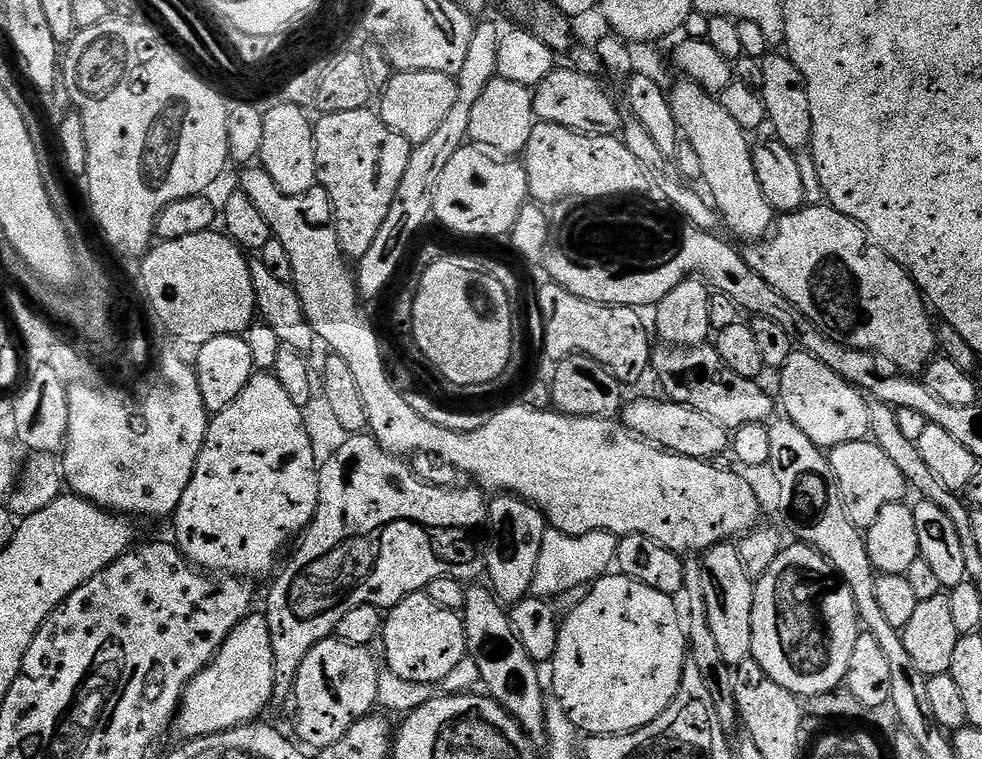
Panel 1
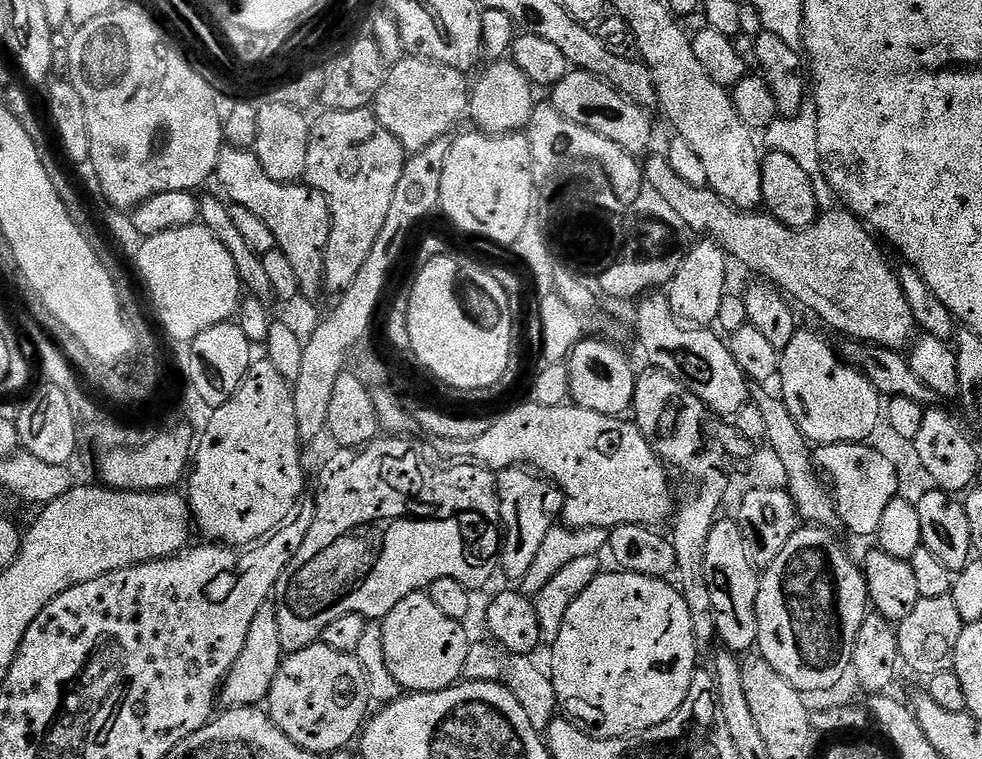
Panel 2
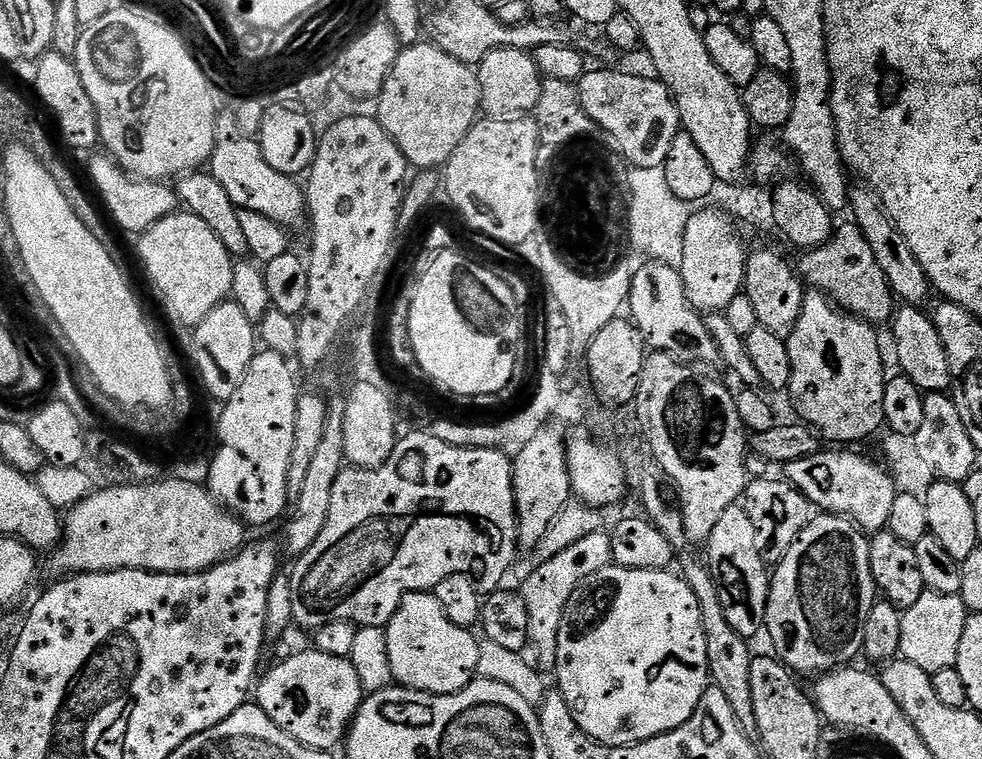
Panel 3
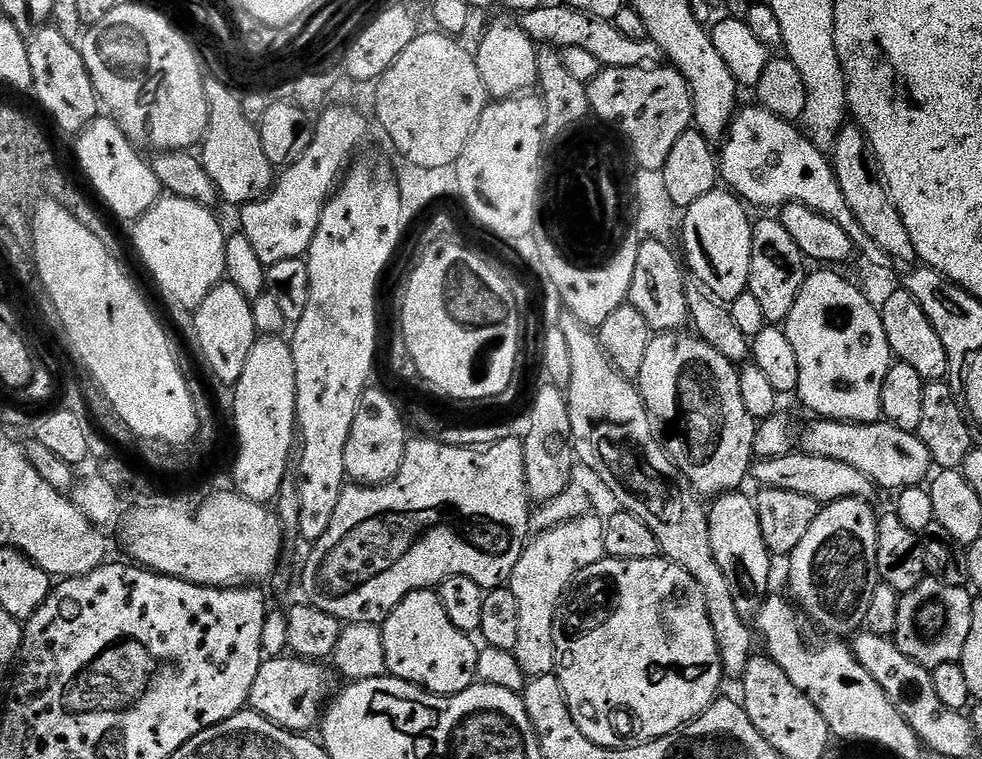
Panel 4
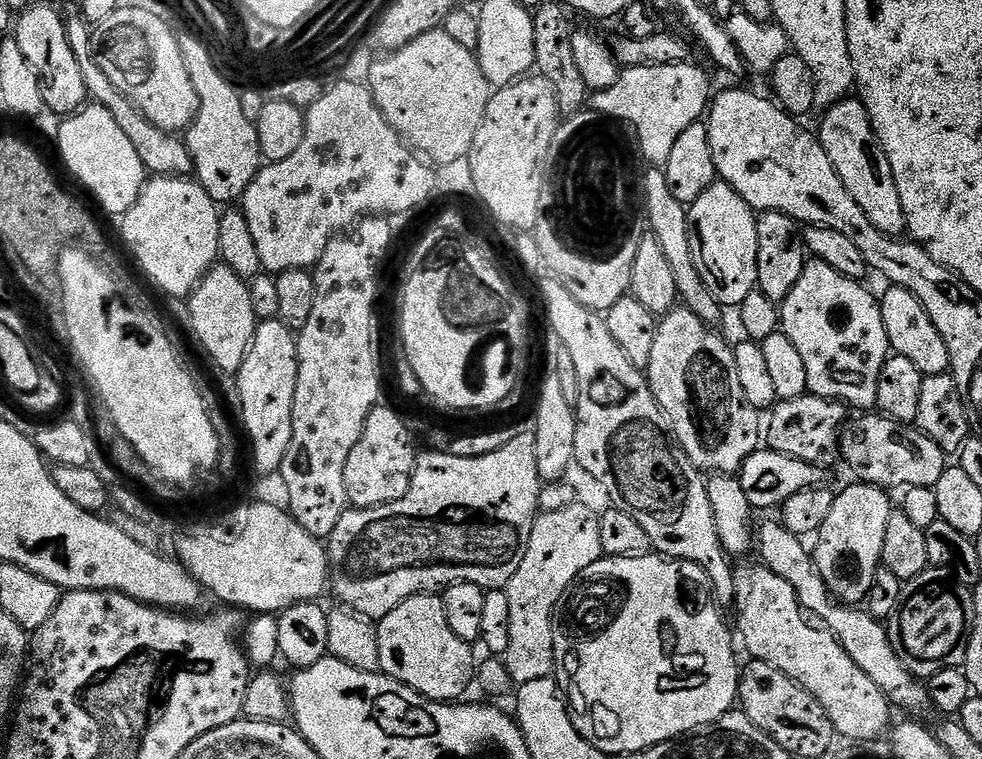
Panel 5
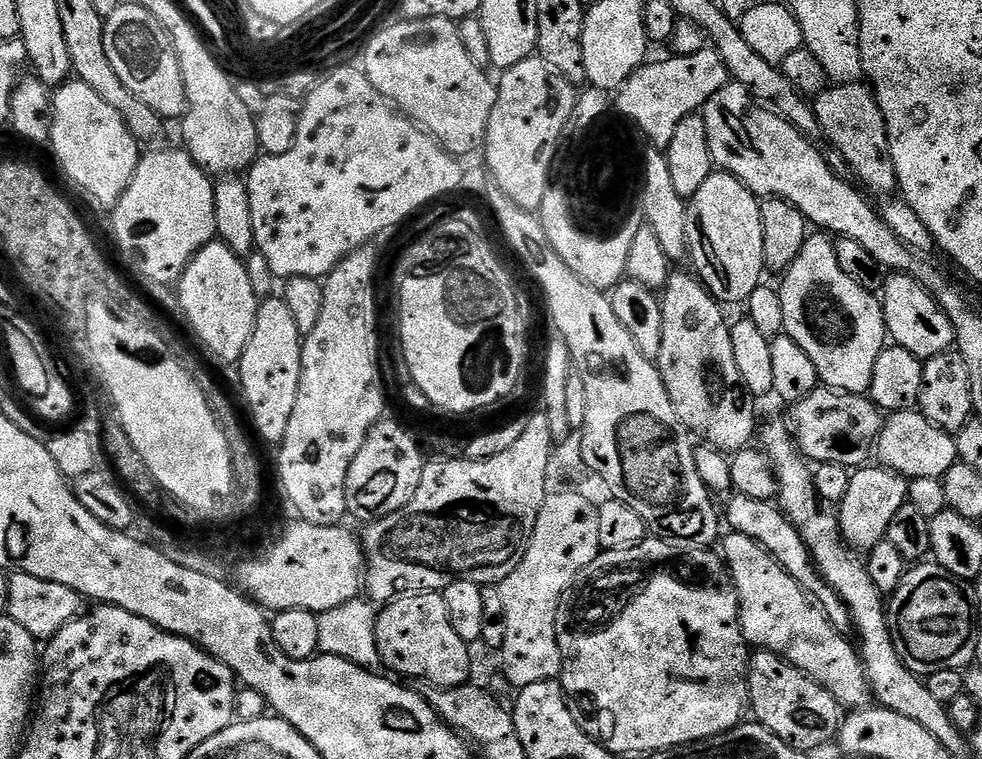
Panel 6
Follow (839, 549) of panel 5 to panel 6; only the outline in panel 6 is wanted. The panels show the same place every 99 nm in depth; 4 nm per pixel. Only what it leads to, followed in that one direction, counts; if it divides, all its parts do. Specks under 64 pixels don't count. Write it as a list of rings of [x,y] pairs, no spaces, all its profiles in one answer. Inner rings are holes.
[[[864,466],[853,471],[848,478],[846,494],[838,501],[838,519],[844,542],[853,550],[870,550],[888,535],[894,514],[908,498],[908,481],[895,472],[879,466]]]

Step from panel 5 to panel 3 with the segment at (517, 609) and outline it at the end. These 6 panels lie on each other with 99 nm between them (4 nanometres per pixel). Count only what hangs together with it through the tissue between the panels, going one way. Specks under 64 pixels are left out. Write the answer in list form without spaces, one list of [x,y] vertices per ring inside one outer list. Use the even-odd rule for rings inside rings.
[[[601,530],[594,534],[586,534],[586,538],[574,542],[574,546],[566,546],[560,554],[533,567],[533,572],[524,580],[522,595],[526,602],[526,614],[530,616],[530,634],[528,643],[534,649],[534,660],[541,669],[552,670],[556,666],[558,654],[558,630],[562,626],[562,614],[572,601],[574,590],[579,584],[590,579],[598,570],[609,567],[612,559],[612,537]]]

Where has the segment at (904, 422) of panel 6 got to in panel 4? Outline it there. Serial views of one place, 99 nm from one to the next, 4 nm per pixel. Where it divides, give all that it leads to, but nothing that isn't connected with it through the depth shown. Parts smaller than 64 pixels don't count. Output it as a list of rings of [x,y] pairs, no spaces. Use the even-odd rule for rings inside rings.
[[[816,418],[811,422],[813,424],[802,428],[798,436],[798,444],[802,451],[808,456],[846,462],[846,466],[858,470],[858,474],[866,474],[866,478],[877,489],[915,488],[923,485],[933,471],[930,450],[926,450],[926,446],[915,432],[898,430],[898,426],[887,422],[847,424],[844,420],[823,418]]]

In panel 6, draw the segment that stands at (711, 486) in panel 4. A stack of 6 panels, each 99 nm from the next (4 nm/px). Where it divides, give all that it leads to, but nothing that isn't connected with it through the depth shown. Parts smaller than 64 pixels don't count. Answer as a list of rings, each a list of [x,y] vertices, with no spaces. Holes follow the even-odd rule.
[[[673,271],[671,275],[669,275],[666,286],[662,289],[662,295],[660,296],[660,308],[662,310],[662,350],[658,354],[658,358],[655,363],[659,367],[662,382],[670,394],[670,402],[676,407],[676,413],[680,416],[681,424],[684,425],[685,429],[687,429],[693,437],[701,436],[701,438],[704,439],[701,441],[707,442],[713,448],[717,448],[719,452],[725,454],[735,454],[742,451],[744,448],[749,447],[749,445],[753,443],[752,435],[756,432],[756,408],[751,404],[753,401],[746,395],[746,389],[744,387],[744,383],[742,382],[742,374],[738,374],[738,362],[734,359],[732,329],[729,321],[724,321],[725,309],[722,307],[720,301],[715,300],[714,297],[710,295],[708,289],[700,283],[699,279],[697,279],[695,275],[689,274],[689,276],[687,276],[684,272]]]

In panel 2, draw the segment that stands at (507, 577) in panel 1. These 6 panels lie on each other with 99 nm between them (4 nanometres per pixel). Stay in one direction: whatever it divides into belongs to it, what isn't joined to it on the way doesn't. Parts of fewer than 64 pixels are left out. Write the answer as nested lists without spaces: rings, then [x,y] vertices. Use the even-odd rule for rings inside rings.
[[[528,466],[499,469],[496,472],[496,489],[503,528],[500,568],[513,582],[519,582],[534,563],[534,557],[546,539],[546,534],[557,527],[564,510],[564,494],[551,480]]]

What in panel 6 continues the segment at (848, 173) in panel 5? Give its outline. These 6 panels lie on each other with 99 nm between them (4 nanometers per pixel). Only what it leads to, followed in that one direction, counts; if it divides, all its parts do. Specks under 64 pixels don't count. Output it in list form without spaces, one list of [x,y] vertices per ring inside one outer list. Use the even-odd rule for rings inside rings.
[[[864,82],[833,83],[815,97],[814,107],[823,139],[828,139],[831,147],[840,153],[847,171],[852,171],[869,193],[877,192],[880,198],[891,197],[898,188],[896,171],[888,149],[888,131],[871,87]]]

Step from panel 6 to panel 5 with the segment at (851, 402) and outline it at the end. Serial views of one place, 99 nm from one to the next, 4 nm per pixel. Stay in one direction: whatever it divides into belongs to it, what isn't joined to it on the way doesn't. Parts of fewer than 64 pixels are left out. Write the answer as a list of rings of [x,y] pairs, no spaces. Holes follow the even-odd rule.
[[[811,394],[793,400],[781,400],[771,409],[772,417],[766,420],[767,447],[807,464],[824,466],[827,460],[837,459],[840,437],[849,419],[848,412],[849,409],[839,400],[827,400]]]

